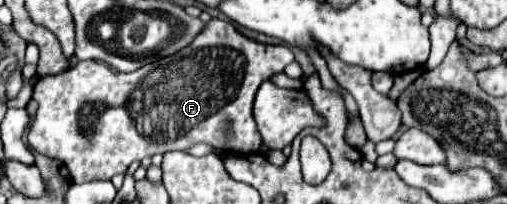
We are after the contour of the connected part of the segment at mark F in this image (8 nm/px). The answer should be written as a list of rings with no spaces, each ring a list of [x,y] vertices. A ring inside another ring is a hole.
[[[212,18],[192,46],[186,46],[168,58],[146,64],[136,72],[122,74],[96,60],[82,60],[66,72],[38,78],[32,98],[40,106],[34,124],[30,126],[28,142],[40,154],[62,160],[68,166],[74,184],[82,184],[92,178],[110,180],[116,174],[124,174],[136,160],[140,162],[142,158],[172,150],[188,150],[200,142],[240,154],[258,152],[262,146],[262,136],[252,118],[252,100],[244,98],[244,94],[256,94],[266,78],[282,72],[290,62],[292,52],[286,46],[256,42],[240,34],[232,22]],[[132,108],[140,108],[140,112],[146,114],[146,136],[140,134],[138,124],[132,118],[138,116],[138,110],[134,112]]]

